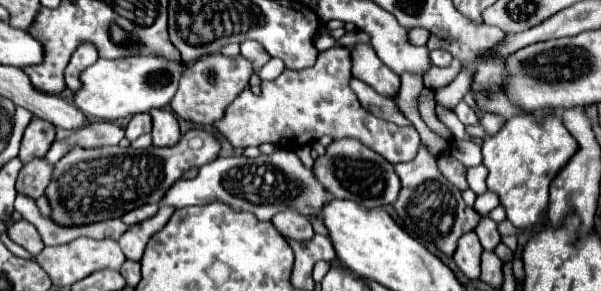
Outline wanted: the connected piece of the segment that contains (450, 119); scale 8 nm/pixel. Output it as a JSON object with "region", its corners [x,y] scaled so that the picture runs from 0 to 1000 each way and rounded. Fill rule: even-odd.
{"region":[[[734,364],[725,368],[725,392],[732,416],[735,416],[754,457],[755,474],[762,481],[782,481],[795,498],[802,498],[804,481],[797,474],[784,471],[774,443],[774,433],[760,405],[754,378],[742,371],[734,371]]]}

